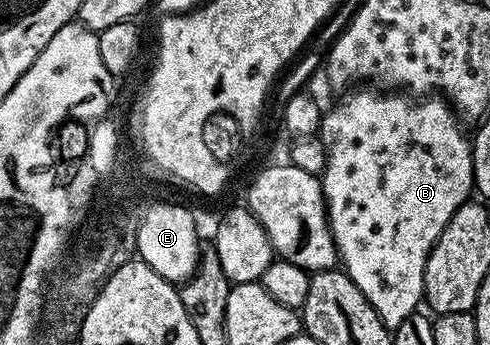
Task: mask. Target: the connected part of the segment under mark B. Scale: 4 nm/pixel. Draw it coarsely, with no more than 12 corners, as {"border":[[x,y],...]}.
{"border":[[441,100],[322,117],[340,265],[381,323],[422,305],[474,189]]}

